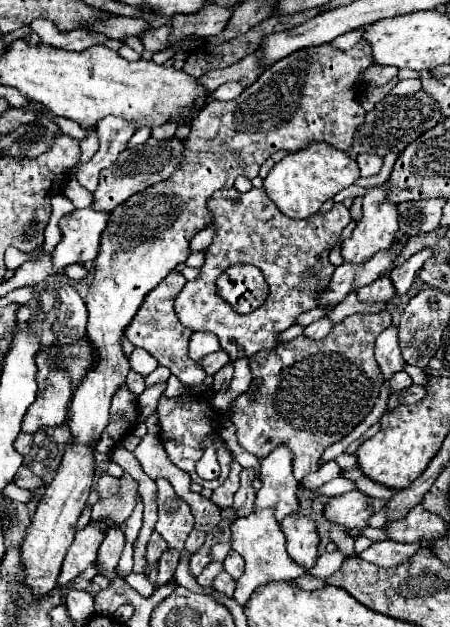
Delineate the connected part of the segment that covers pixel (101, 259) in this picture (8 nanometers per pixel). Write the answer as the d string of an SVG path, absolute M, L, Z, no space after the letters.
M363 39L349 51L335 49L327 43L283 57L265 69L237 99L207 101L191 123L191 135L185 139L185 159L175 173L167 181L135 193L111 211L107 229L101 235L101 251L93 261L95 273L85 301L89 311L87 337L97 349L99 359L75 389L69 421L75 437L73 447L67 447L59 471L45 489L21 545L27 585L33 587L35 595L45 595L57 585L61 561L73 543L75 523L93 485L93 445L107 427L111 397L125 383L129 371L129 361L121 351L123 329L135 317L145 295L171 269L187 261L191 239L211 223L207 201L215 191L233 187L239 175L255 179L259 167L279 149L295 153L311 141L327 141L341 151L351 147L355 127L365 121L365 109L357 97L357 79L371 65L371 43Z

